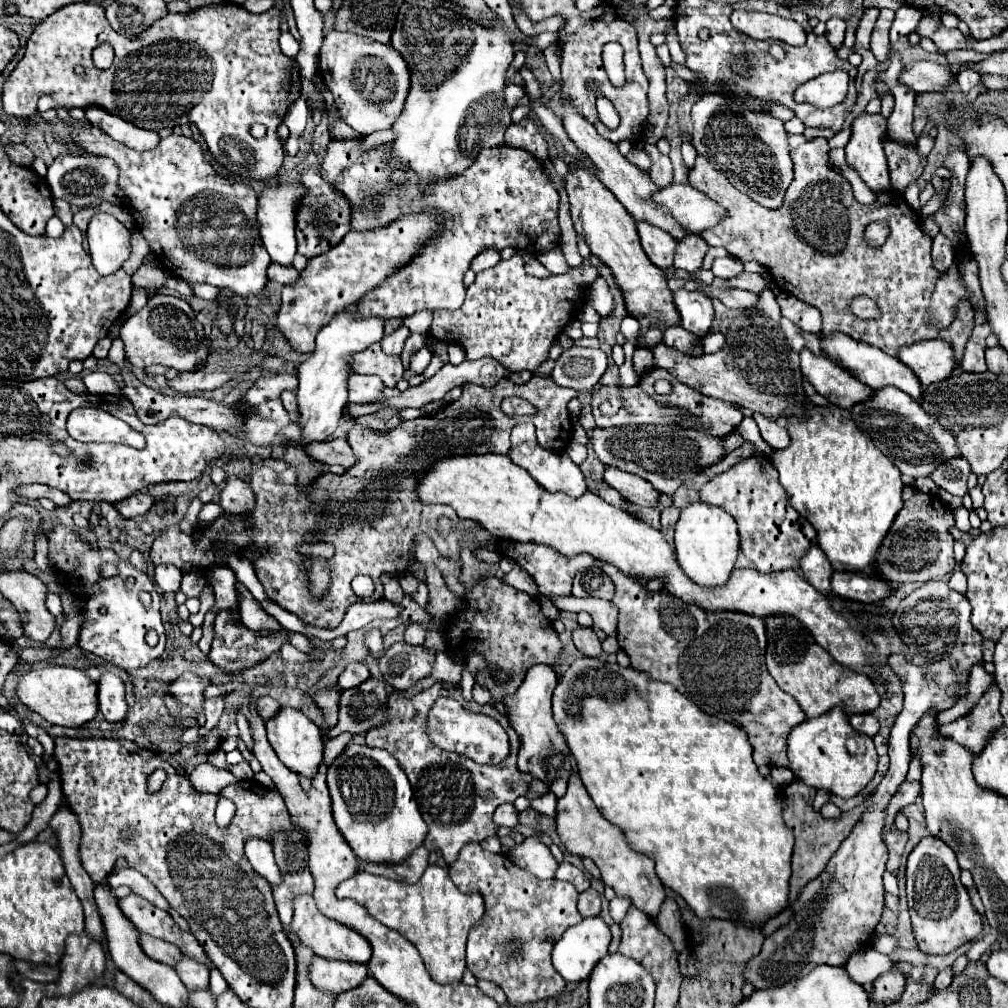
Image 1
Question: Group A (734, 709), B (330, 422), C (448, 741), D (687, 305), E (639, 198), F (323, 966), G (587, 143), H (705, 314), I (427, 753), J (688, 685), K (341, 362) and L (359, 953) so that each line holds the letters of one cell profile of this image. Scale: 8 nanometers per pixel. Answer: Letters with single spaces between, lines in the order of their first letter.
A J
B K
C
D H
E G
F
I
L

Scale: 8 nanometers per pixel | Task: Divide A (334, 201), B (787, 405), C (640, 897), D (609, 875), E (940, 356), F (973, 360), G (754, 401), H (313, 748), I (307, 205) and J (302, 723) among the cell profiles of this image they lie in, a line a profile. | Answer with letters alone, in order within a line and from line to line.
A I
B G
C D
E
F
H J

